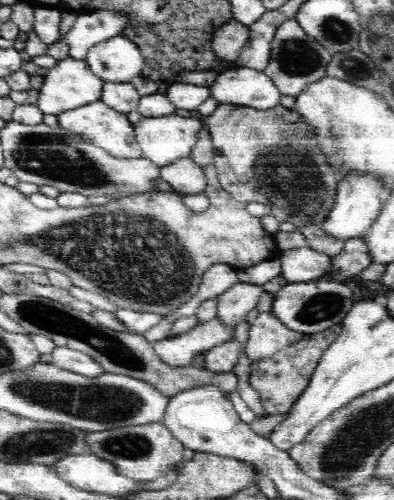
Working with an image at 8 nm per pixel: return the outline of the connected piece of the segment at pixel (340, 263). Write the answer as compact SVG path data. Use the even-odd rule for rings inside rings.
M366 236L355 237L345 241L344 248L331 258L331 271L328 271L325 280L335 283L347 283L349 277L358 276L371 265Z

